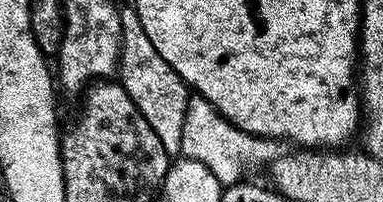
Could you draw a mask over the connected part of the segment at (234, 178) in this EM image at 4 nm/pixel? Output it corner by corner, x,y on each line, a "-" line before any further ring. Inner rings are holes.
197,94
188,98
187,109
184,113
183,142
181,155
187,160
199,160
216,174
223,186
237,184
243,179
242,164
269,165
271,160
287,156
292,151
291,145
284,140
251,136
235,128
209,104
206,99

